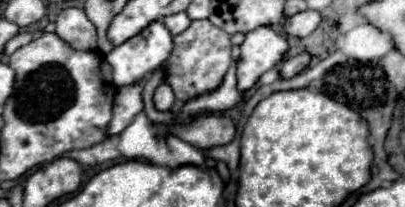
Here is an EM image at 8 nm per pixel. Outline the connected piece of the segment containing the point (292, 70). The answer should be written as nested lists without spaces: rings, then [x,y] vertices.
[[[303,51],[303,53],[299,53],[299,55],[295,55],[295,57],[287,59],[287,61],[283,61],[281,75],[283,75],[285,79],[289,79],[289,77],[293,77],[293,75],[301,73],[301,71],[309,65],[309,59],[311,59],[311,55],[309,55],[307,51]]]

